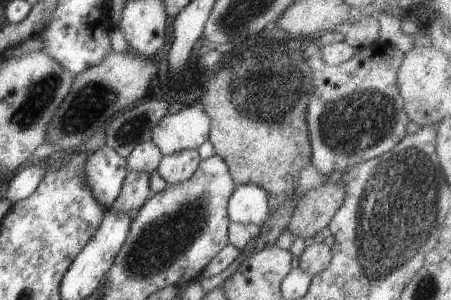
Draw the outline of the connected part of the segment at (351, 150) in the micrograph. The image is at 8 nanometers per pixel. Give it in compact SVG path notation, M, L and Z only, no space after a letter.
M308 41L306 49L302 51L306 55L306 63L308 67L312 69L312 95L308 99L308 105L305 108L305 118L307 123L307 134L309 137L309 143L311 147L311 156L309 164L314 167L320 174L328 175L336 167L344 167L347 165L352 165L355 163L362 163L362 161L376 157L388 149L392 149L406 132L404 131L404 125L408 123L406 119L406 113L402 111L403 101L398 93L398 86L396 85L396 71L403 59L403 53L401 51L396 51L395 48L390 47L388 44L382 44L379 42L374 42L373 44L368 44L368 47L364 51L358 51L350 59L344 61L344 63L339 63L336 65L330 65L322 59L319 53L319 47L313 42Z

